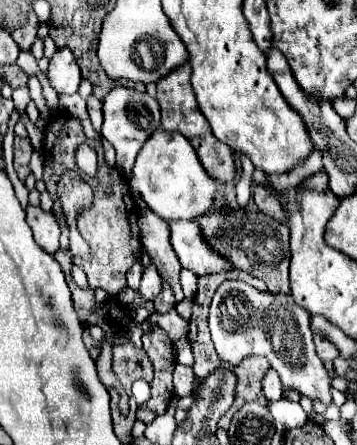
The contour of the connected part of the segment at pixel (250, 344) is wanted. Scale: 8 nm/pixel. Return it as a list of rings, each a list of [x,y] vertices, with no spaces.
[[[238,287],[220,289],[218,301],[214,301],[210,309],[210,333],[216,345],[216,351],[222,361],[230,365],[238,365],[248,355],[262,355],[270,361],[270,365],[278,371],[282,385],[296,389],[300,395],[320,401],[324,405],[332,403],[330,387],[332,377],[326,371],[324,363],[314,351],[312,331],[310,331],[310,313],[302,307],[296,307],[288,295],[268,295],[266,313],[258,315],[248,305],[246,293],[238,291]]]

